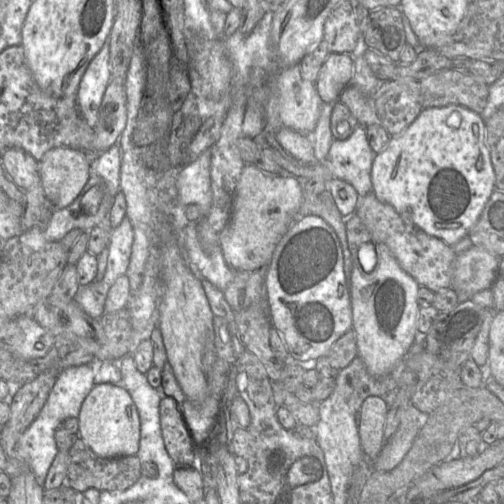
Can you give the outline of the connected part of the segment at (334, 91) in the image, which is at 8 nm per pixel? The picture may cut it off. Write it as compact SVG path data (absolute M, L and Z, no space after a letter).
M330 52L315 82L321 100L324 103L336 102L343 89L351 83L353 73L352 55Z

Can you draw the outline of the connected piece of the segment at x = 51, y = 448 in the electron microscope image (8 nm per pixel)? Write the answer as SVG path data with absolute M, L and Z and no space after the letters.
M94 359L90 364L69 367L59 372L40 413L20 436L12 453L7 455L8 467L4 472L13 477L27 468L33 472L38 484L43 486L48 470L59 453L55 440L57 426L68 418L78 418L84 400L95 385L94 378L102 362Z

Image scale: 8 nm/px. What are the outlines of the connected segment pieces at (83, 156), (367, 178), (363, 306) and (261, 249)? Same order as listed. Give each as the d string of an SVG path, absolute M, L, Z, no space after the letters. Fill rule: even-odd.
M70 147L48 150L39 162L45 197L54 209L71 204L87 184L91 174L91 152Z
M357 125L345 140L332 141L325 158L330 177L351 184L360 197L372 191L371 167L376 153L367 140L365 127Z
M355 229L351 232L356 250L370 243L375 244L376 248L377 264L371 273L362 275L352 258L350 298L358 356L371 375L383 377L407 354L415 340L419 310L417 293L420 285L400 267L387 245L373 243L366 230ZM364 288L369 291L368 297L361 295Z
M246 164L237 184L231 217L220 234L220 246L227 265L234 271L253 271L269 265L273 253L299 216L303 192L292 176L267 174Z

